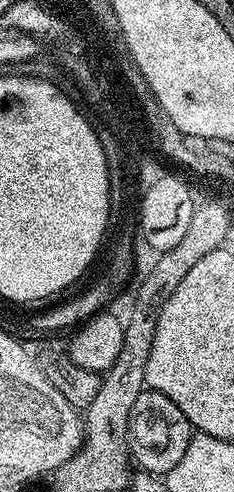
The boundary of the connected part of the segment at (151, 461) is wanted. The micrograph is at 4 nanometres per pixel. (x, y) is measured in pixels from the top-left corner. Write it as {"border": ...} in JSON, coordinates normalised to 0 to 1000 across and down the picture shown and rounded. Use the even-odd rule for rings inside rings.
{"border":[[[650,793],[603,797],[594,809],[577,809],[551,852],[551,917],[590,953],[658,963],[722,959],[731,947],[752,947],[765,931],[782,931],[829,884],[808,852],[731,809]]]}

